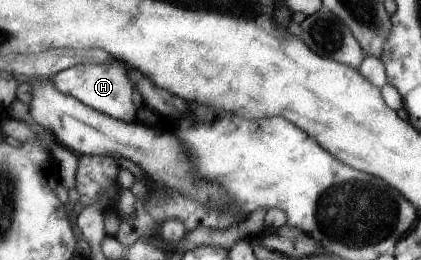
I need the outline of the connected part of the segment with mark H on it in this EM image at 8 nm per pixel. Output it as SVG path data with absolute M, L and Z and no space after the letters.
M114 57L100 64L82 63L67 68L56 74L52 80L62 92L74 95L90 105L90 108L94 108L95 111L121 121L136 121L138 110L145 106L145 99L137 82L133 80L132 72L127 65Z

